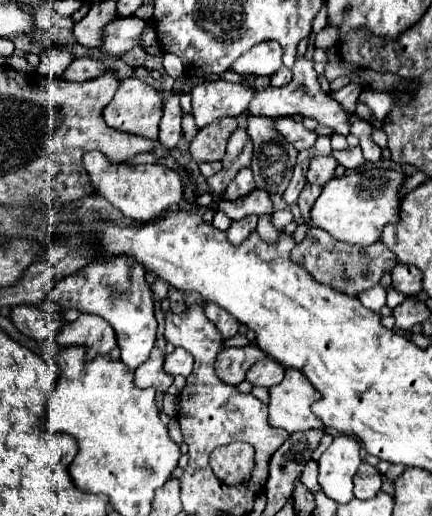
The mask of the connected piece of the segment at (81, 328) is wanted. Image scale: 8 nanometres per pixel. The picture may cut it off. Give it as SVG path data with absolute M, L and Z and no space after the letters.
M79 315L77 321L67 323L59 329L55 341L59 347L85 345L89 347L89 357L109 353L117 345L113 327L95 315Z

